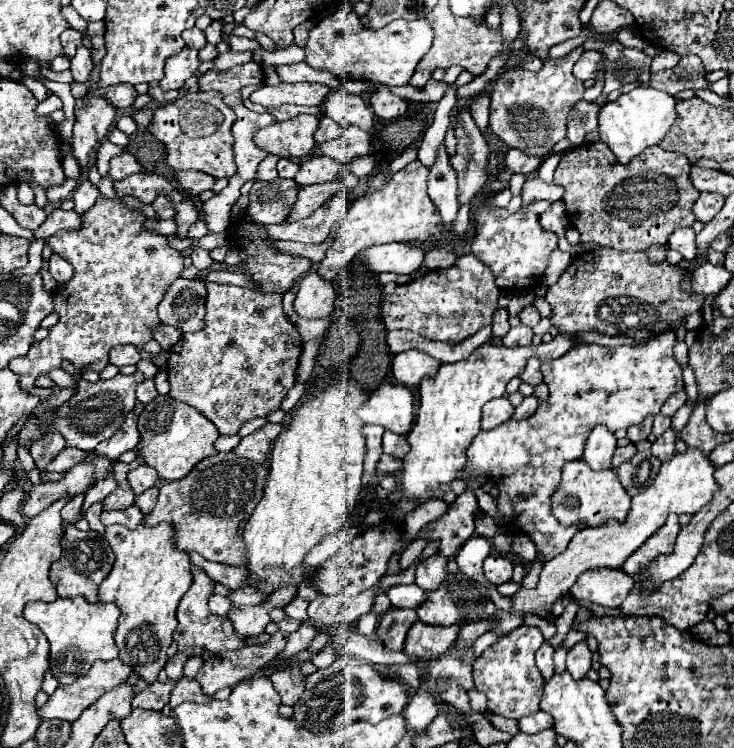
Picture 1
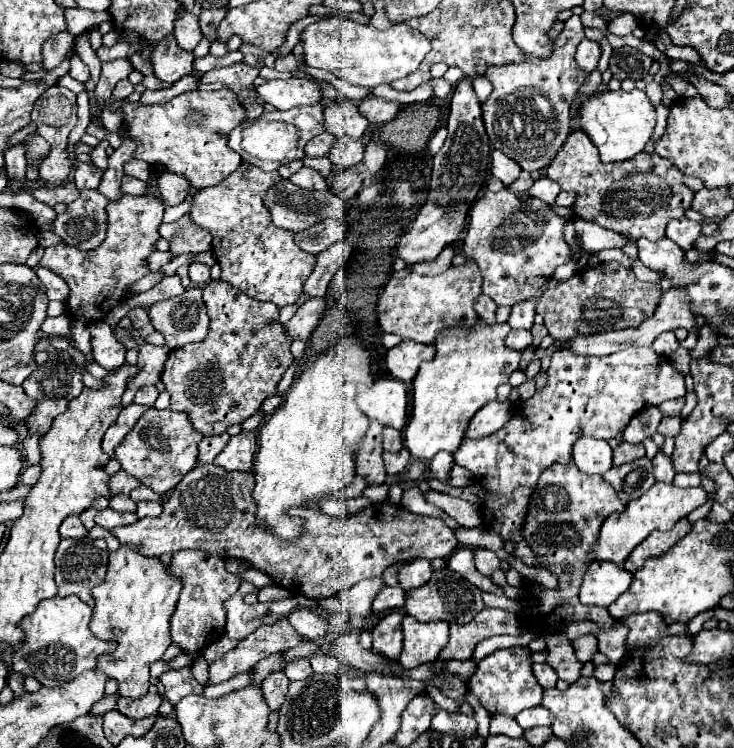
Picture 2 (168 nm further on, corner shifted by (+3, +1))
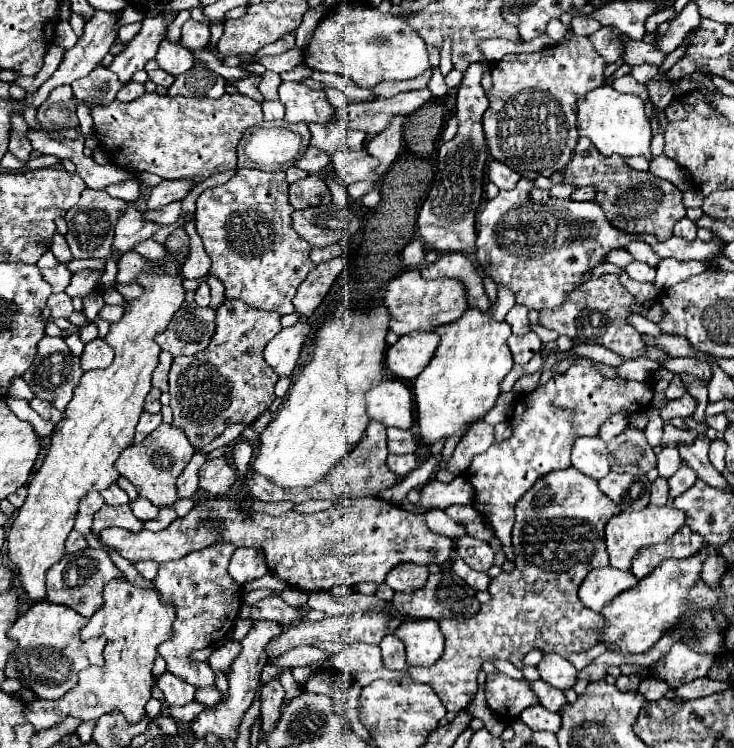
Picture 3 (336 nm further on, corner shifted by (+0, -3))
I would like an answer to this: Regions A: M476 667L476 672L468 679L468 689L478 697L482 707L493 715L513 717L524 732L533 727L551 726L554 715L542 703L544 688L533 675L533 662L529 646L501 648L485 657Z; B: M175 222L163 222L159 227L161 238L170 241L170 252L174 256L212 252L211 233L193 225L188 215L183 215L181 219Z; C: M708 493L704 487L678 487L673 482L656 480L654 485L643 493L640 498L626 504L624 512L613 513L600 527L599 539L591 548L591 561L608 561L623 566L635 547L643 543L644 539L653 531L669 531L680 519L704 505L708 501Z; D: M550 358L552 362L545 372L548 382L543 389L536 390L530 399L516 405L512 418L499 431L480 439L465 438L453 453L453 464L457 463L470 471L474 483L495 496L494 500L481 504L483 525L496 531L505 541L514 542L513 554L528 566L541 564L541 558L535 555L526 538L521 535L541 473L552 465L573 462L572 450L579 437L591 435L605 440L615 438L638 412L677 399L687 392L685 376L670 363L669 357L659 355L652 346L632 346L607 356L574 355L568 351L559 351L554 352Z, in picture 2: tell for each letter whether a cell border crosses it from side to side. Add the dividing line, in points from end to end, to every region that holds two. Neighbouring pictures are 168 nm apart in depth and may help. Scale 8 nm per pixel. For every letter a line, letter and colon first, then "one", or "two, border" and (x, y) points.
A: two, border (540, 704), (524, 708), (515, 718)
B: one
C: one
D: one

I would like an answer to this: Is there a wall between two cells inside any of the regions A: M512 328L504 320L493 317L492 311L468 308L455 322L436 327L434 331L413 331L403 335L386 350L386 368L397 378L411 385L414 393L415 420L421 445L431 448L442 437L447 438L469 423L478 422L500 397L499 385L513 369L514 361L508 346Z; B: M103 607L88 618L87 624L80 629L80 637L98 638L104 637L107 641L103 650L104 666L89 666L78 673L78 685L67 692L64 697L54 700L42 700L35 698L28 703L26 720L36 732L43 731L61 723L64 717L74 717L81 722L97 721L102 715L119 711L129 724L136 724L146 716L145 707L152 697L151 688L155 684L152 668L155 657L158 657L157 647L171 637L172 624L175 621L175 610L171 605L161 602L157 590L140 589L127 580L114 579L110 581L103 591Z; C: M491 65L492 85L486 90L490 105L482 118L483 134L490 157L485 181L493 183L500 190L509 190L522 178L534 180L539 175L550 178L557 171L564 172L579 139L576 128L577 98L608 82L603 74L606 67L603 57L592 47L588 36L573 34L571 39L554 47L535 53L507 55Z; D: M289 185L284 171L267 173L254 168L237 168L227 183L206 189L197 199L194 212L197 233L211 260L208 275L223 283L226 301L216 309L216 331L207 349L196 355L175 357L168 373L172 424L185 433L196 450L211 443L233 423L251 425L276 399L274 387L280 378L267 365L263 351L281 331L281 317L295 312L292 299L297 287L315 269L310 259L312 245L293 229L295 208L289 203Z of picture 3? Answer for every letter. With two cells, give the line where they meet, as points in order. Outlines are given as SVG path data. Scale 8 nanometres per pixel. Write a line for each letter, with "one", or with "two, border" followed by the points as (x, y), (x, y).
A: two, border (433, 332), (439, 338), (437, 346), (429, 361), (418, 373), (412, 384)
B: one
C: two, border (490, 159), (504, 162), (522, 177)
D: two, border (226, 299), (239, 299), (254, 308), (274, 310), (281, 316)

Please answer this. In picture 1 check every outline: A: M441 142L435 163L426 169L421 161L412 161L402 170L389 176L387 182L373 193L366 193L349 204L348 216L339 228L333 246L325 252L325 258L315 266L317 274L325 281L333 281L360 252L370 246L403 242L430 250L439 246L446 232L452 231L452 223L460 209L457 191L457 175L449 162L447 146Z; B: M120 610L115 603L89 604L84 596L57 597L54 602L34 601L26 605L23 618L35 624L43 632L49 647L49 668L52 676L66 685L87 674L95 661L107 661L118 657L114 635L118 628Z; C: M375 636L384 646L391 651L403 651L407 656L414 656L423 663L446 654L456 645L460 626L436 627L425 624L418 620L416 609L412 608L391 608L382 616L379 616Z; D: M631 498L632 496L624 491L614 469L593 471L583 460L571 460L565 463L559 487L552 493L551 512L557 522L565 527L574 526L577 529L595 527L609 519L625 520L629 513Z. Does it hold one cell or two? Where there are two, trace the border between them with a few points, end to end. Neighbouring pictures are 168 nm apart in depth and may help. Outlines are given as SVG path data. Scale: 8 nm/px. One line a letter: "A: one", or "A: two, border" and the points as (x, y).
A: two, border (428, 168), (428, 198), (440, 215), (445, 232)
B: one
C: two, border (417, 620), (406, 632), (403, 650)
D: one

